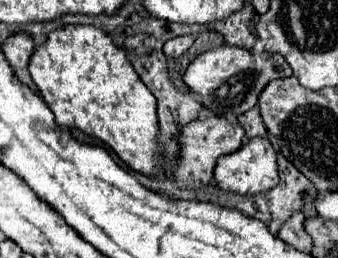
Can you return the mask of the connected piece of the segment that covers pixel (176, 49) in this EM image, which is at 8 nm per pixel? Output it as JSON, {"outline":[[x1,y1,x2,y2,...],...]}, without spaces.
{"outline":[[177,36,165,42,163,52,167,58,179,58,183,52,189,50,189,46,193,44,193,36]]}

